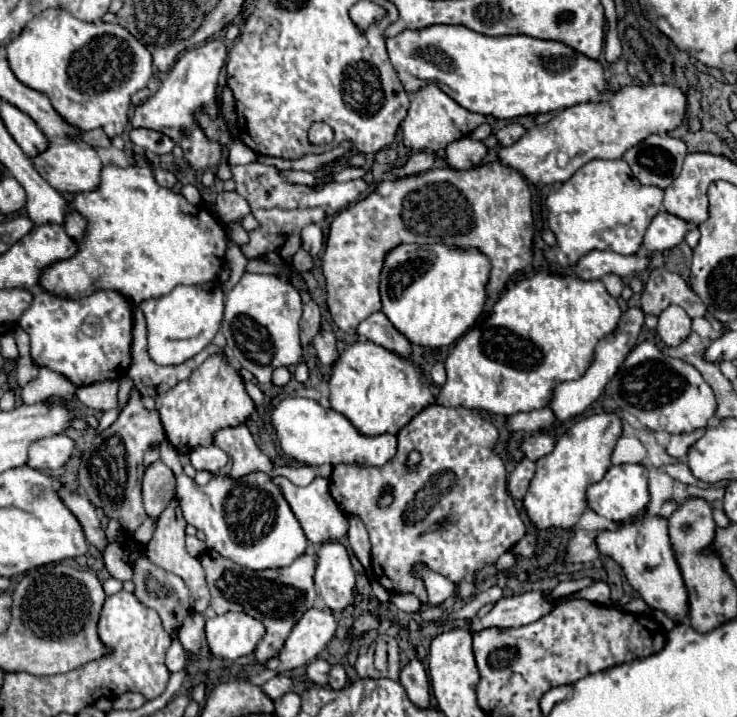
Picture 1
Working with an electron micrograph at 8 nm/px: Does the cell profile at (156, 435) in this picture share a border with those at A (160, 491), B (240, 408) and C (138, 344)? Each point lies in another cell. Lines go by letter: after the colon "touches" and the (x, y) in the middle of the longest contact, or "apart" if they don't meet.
A: touches (142, 495)
B: touches (161, 422)
C: touches (139, 392)

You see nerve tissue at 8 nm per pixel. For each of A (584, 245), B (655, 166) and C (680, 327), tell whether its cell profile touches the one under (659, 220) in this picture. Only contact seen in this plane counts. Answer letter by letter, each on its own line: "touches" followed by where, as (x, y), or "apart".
A: touches (647, 226)
B: apart
C: apart

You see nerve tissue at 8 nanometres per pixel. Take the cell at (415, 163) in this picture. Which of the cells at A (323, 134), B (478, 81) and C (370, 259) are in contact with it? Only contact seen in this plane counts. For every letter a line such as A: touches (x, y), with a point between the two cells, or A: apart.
A: apart
B: apart
C: touches (414, 174)

